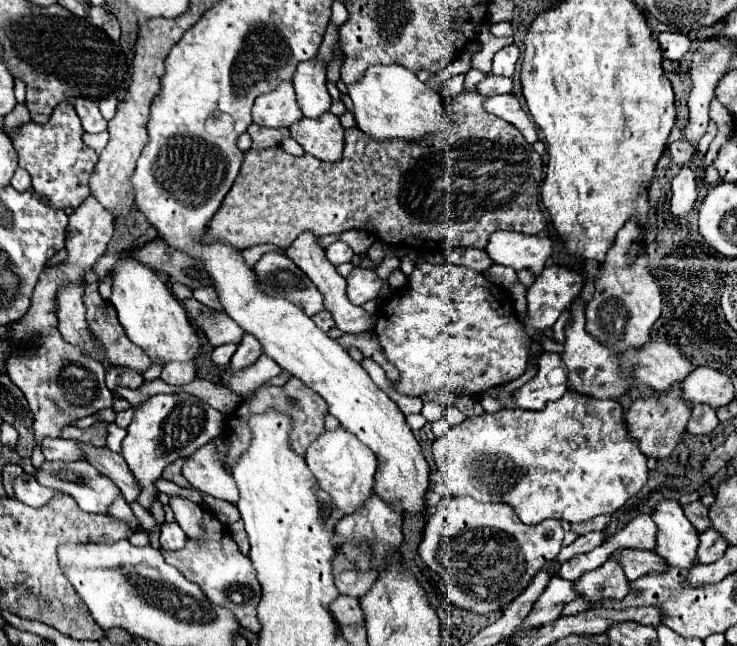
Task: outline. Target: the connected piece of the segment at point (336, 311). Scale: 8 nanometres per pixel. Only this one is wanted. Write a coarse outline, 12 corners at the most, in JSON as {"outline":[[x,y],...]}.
{"outline":[[301,234],[287,256],[313,280],[343,334],[375,328],[375,316],[349,302],[347,282]]}

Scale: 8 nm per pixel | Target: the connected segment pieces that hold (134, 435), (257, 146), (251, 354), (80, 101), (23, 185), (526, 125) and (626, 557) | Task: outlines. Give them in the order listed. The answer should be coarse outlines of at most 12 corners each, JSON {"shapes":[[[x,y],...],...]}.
{"shapes":[[[197,396],[137,406],[123,458],[149,510],[155,480],[223,434],[225,416]],[[251,124],[251,150],[279,146],[289,128],[273,130]],[[245,334],[229,368],[251,366],[263,354],[261,342]],[[73,102],[85,132],[103,132],[107,120],[97,102]],[[19,168],[11,178],[17,192],[31,188],[31,176]],[[513,94],[485,98],[483,108],[537,142],[537,128]],[[619,550],[613,554],[629,582],[667,564],[655,552]]]}

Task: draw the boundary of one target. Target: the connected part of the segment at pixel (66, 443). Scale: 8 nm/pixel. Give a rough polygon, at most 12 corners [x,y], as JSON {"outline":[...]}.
{"outline":[[43,438],[45,460],[83,460],[75,440]]}

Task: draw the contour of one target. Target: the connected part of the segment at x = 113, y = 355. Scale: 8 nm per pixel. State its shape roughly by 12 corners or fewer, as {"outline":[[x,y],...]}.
{"outline":[[85,294],[89,328],[109,364],[143,374],[149,356],[129,342],[113,304]]}

